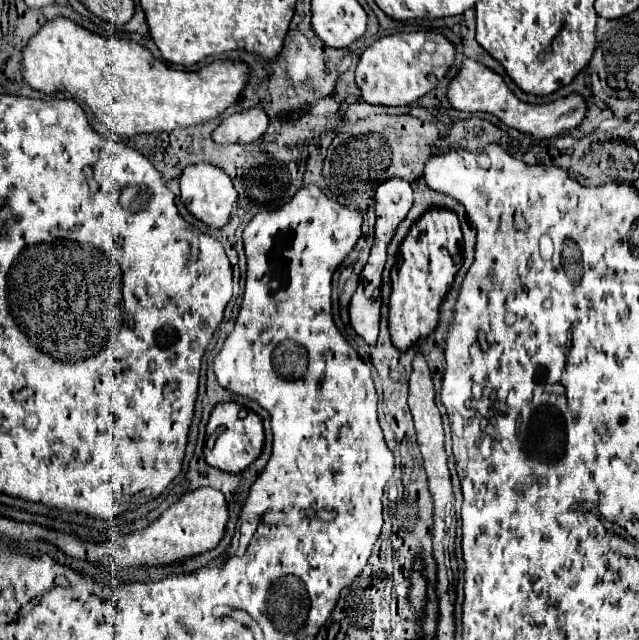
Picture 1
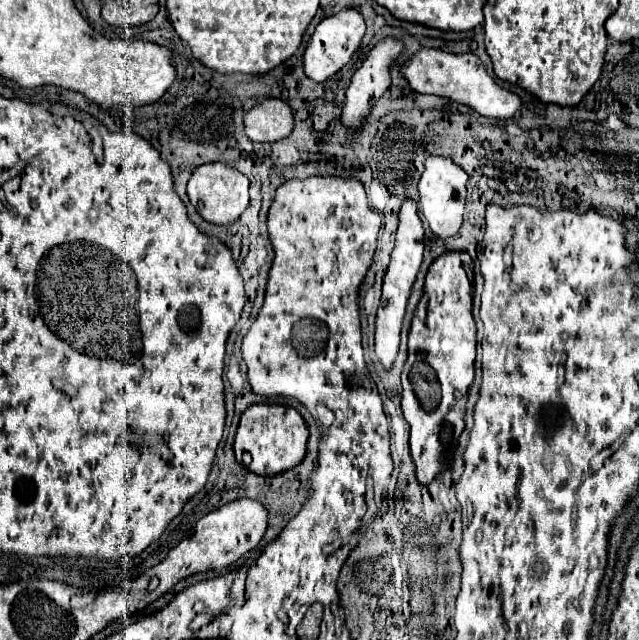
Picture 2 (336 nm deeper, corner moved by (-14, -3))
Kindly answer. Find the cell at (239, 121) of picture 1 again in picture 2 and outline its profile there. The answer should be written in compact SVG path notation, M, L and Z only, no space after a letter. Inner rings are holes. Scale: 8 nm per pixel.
M266 98L246 114L246 134L254 142L278 142L294 128L292 108L280 98Z

